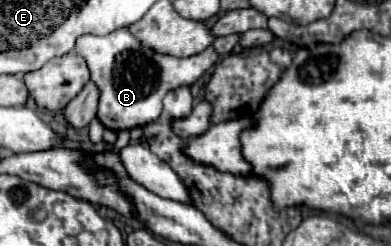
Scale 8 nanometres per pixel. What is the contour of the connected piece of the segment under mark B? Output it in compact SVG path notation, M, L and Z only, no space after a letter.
M119 28L107 36L81 36L77 38L75 52L87 60L91 80L99 90L97 120L113 132L131 130L157 120L163 110L165 94L179 86L191 86L219 58L213 46L183 60L169 54L159 54L143 46L127 28Z

